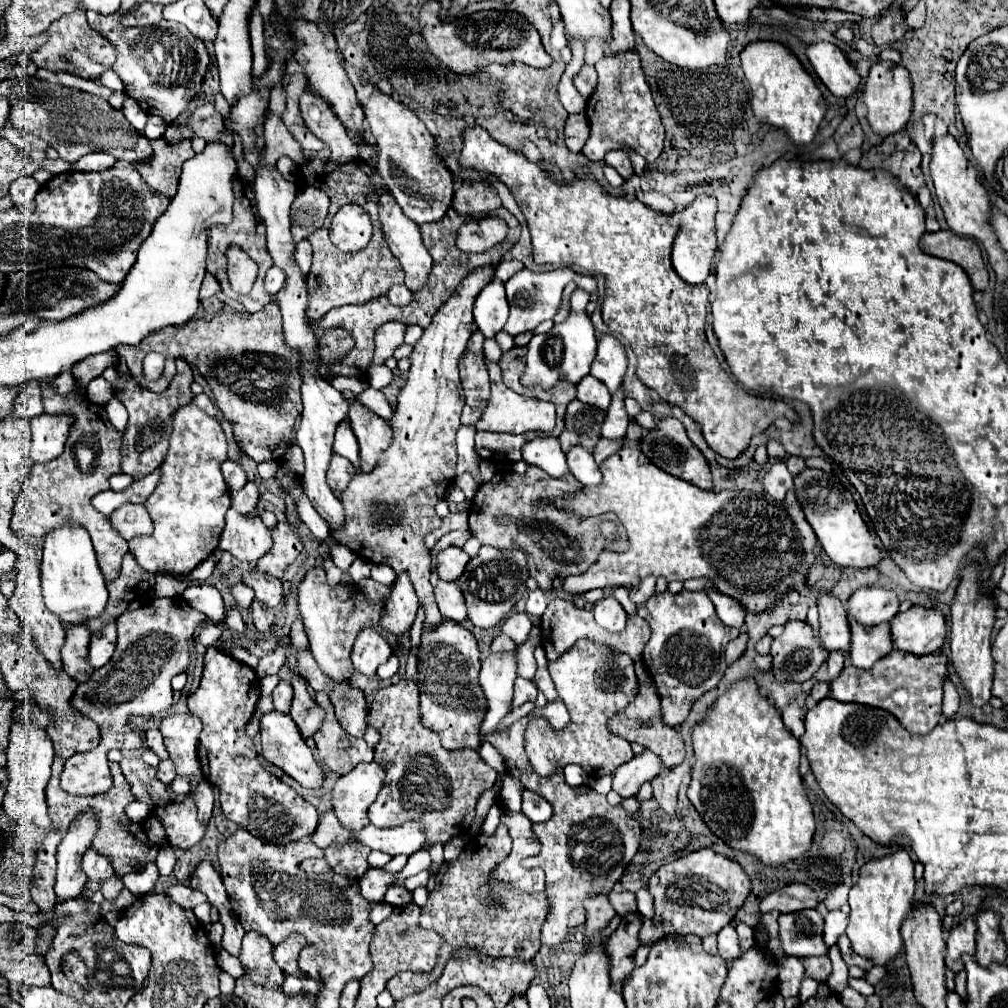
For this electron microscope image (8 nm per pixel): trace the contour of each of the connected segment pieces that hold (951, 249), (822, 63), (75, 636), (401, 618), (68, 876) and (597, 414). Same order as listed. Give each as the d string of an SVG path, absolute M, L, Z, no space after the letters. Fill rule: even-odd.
M953 231L925 233L921 237L921 249L927 255L943 257L965 269L975 291L985 291L989 285L989 273L985 269L981 249L969 237L959 237Z
M825 41L813 43L807 47L807 57L815 73L835 97L847 99L857 93L861 77L837 45Z
M85 625L69 627L63 649L61 649L63 671L67 671L67 675L71 675L71 679L75 679L77 683L85 683L91 677L91 673L95 671L87 659L89 637L91 637L91 633Z
M399 575L393 591L385 603L387 615L383 617L383 627L391 631L397 639L403 639L409 633L409 627L415 621L417 609L419 609L419 599L415 589L411 587L409 575Z
M83 813L71 823L71 829L67 829L67 835L63 835L63 841L57 847L57 883L55 893L59 901L77 897L85 883L87 875L83 875L81 869L81 857L91 847L91 839L97 833L99 823L95 823L95 815Z
M571 401L565 413L565 431L559 435L563 451L573 445L583 445L587 451L593 451L601 437L601 423L605 419L605 411L599 407Z

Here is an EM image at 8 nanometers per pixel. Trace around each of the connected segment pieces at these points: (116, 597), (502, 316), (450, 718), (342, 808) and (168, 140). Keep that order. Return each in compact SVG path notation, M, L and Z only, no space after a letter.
M127 551L127 555L123 557L121 575L115 581L107 583L109 603L101 617L89 621L89 629L95 633L105 623L115 621L127 609L127 605L135 599L135 595L143 597L153 585L155 585L155 575L151 575L149 571L143 571L143 567L139 567L139 563L131 555L131 551Z
M495 277L491 283L487 283L481 289L473 307L473 317L479 331L485 337L495 337L495 333L503 329L503 325L509 319L509 311L507 311L507 297L501 279Z
M443 621L441 627L431 633L423 633L419 647L419 689L421 689L421 713L423 723L433 729L445 749L479 749L481 735L479 723L483 723L483 707L487 701L479 689L479 649L471 631L455 621Z
M361 763L347 775L339 777L333 787L333 811L349 829L361 829L369 823L367 809L383 787L383 765Z
M169 125L161 139L151 141L151 147L153 147L151 161L137 165L137 171L143 175L143 179L153 191L165 197L173 197L177 191L181 165L183 161L193 157L191 141L183 139L179 135L179 129Z

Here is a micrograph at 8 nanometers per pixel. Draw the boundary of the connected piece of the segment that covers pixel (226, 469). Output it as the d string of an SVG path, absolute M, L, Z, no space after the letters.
M223 461L221 463L221 471L225 475L225 481L229 485L229 489L241 489L247 483L247 473L243 471L243 467L235 461Z

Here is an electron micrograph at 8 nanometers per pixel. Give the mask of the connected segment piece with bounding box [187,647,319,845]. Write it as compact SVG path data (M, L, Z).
M209 647L205 653L201 683L197 691L187 697L187 707L203 723L199 737L201 769L205 779L219 789L223 815L265 843L285 845L309 837L317 827L319 815L317 809L295 789L265 771L259 759L249 755L249 751L257 751L257 747L247 739L245 727L259 697L259 679L255 671L231 655Z

